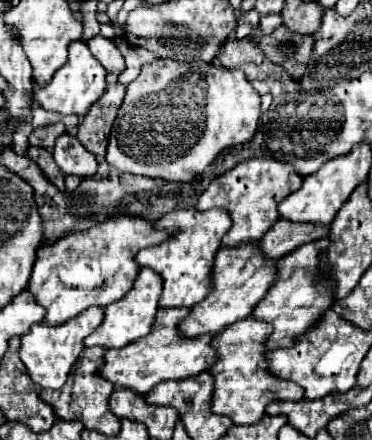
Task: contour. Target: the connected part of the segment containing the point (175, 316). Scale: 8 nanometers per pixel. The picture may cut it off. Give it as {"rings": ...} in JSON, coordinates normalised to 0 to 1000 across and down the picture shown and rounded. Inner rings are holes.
{"rings":[[[430,700],[414,750],[392,768],[376,768],[328,795],[285,795],[285,827],[269,841],[274,859],[296,864],[317,882],[360,882],[376,895],[398,895],[441,864],[495,864],[565,836],[586,818],[586,805],[565,782],[575,759],[500,768],[478,755],[478,736],[505,718],[505,709],[505,700]]]}

